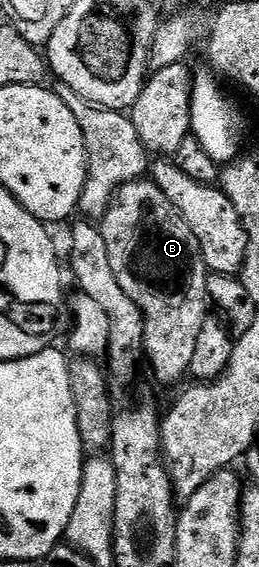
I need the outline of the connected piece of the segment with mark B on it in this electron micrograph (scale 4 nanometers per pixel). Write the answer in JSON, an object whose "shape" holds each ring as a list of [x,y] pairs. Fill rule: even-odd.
{"shape":[[[150,178],[133,180],[120,188],[114,195],[110,209],[102,217],[100,227],[104,234],[104,243],[108,245],[108,258],[112,262],[116,282],[120,282],[124,294],[128,294],[128,298],[132,298],[132,302],[136,302],[136,306],[142,311],[144,356],[146,352],[155,374],[164,383],[174,384],[177,380],[187,379],[200,330],[204,330],[208,319],[208,269],[200,254],[200,242],[196,242],[196,234],[192,234],[192,229],[188,227],[188,222],[184,222],[176,206],[172,206],[172,202],[164,198],[160,186],[156,186]]]}

